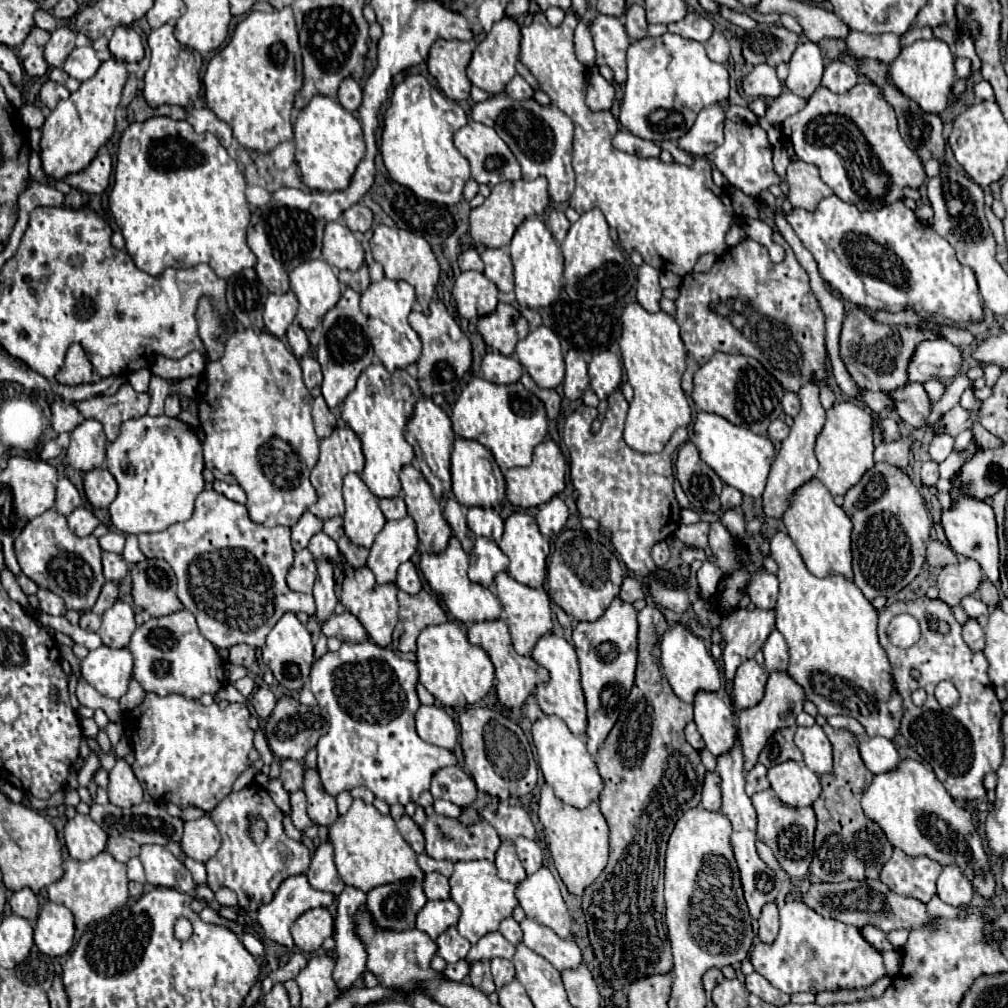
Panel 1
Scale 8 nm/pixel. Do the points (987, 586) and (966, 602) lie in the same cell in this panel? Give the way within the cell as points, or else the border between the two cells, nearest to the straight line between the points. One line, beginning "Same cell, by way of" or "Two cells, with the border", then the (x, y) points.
Two cells, with the border (977, 595), (978, 598), (981, 599), (983, 603), (985, 603), (985, 605), (988, 605), (988, 608), (990, 610)

